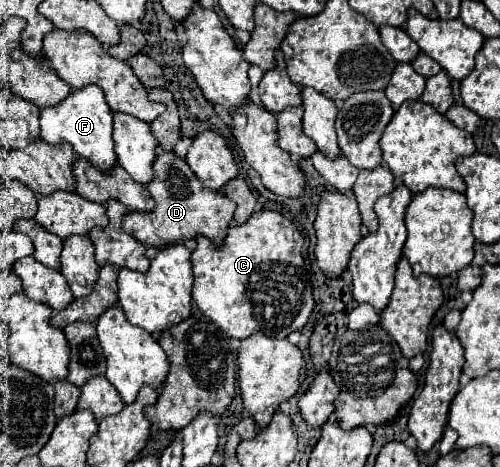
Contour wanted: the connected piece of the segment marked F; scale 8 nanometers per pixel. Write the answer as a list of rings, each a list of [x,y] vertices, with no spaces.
[[[96,84],[72,90],[62,102],[40,108],[40,138],[48,144],[72,144],[76,154],[92,160],[100,170],[110,170],[116,164],[112,144],[112,110],[104,100],[104,92],[100,92]]]

